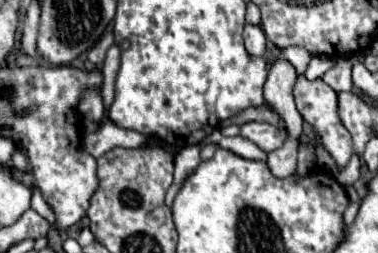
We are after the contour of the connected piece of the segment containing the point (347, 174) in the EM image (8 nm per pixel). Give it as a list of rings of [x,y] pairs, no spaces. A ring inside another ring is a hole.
[[[353,155],[353,159],[347,163],[347,167],[345,167],[345,169],[341,169],[341,173],[337,175],[337,181],[339,181],[343,187],[353,185],[353,183],[355,183],[355,181],[361,177],[359,167],[361,167],[359,157],[357,157],[357,155]]]

